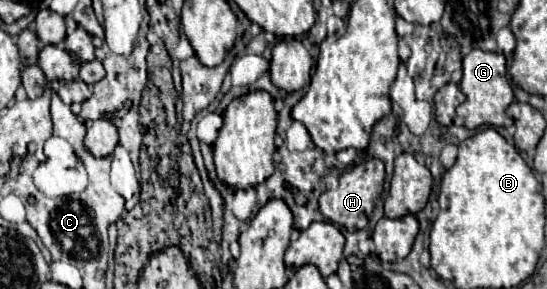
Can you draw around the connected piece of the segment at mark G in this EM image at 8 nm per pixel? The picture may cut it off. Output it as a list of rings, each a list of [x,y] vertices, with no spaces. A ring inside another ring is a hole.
[[[471,50],[463,58],[463,80],[461,80],[461,90],[467,96],[467,100],[457,108],[457,116],[463,118],[467,128],[477,128],[477,126],[511,126],[513,120],[507,116],[507,108],[513,102],[515,94],[513,88],[507,80],[507,66],[505,66],[505,56],[497,52],[483,52],[483,50]]]

